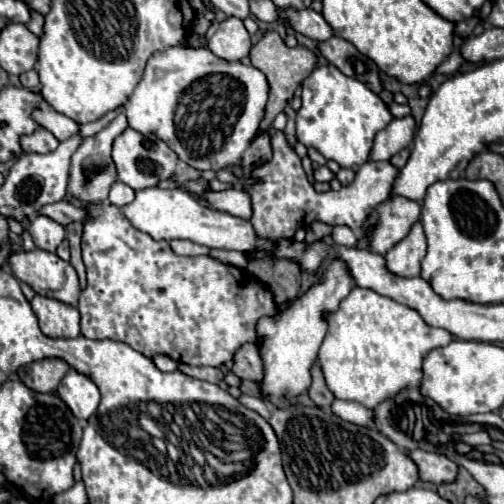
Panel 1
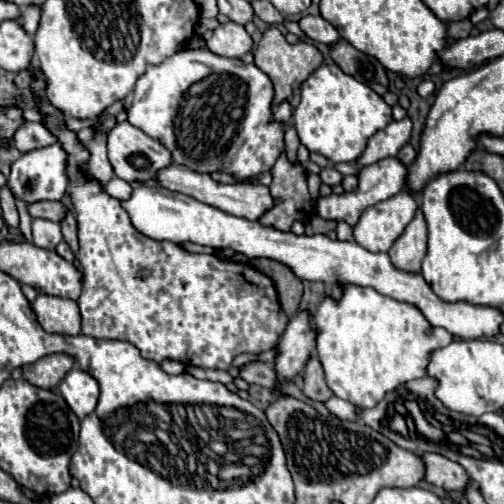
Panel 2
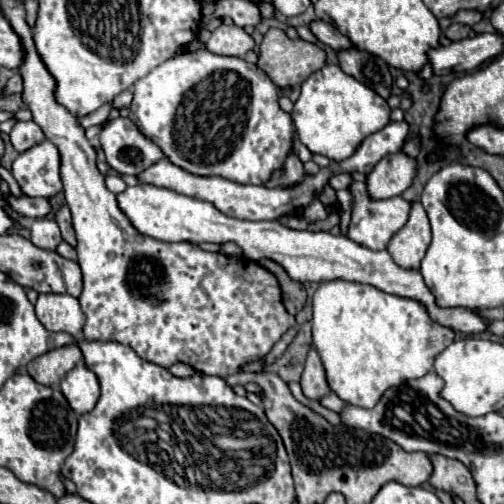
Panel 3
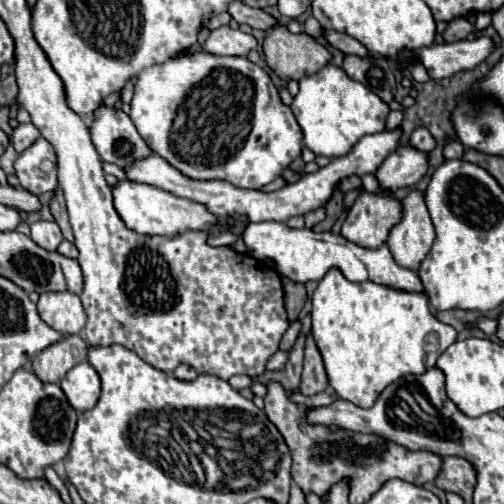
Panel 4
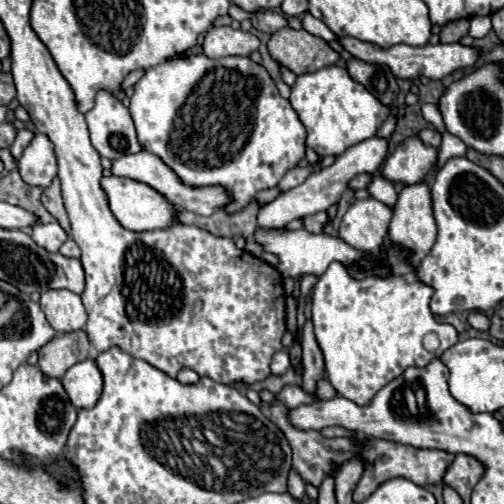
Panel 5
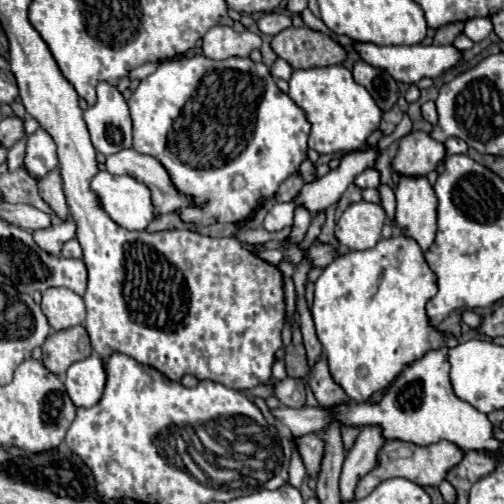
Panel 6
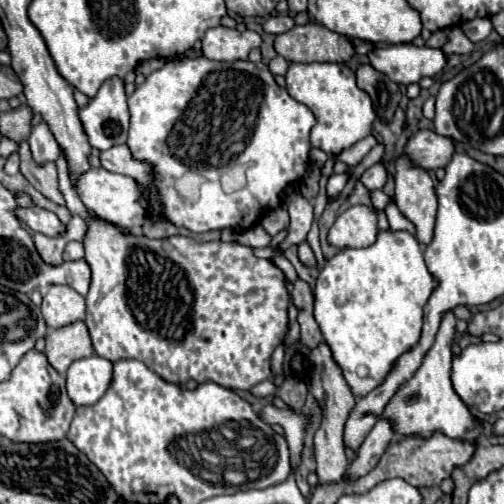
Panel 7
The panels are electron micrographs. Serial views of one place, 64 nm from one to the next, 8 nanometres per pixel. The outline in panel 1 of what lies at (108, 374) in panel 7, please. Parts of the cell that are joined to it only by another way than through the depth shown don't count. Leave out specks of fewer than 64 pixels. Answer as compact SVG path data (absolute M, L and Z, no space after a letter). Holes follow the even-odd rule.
M72 368L64 376L64 380L58 384L56 392L64 400L64 404L68 404L72 414L80 420L88 420L100 404L100 392L96 384L88 376L78 374Z

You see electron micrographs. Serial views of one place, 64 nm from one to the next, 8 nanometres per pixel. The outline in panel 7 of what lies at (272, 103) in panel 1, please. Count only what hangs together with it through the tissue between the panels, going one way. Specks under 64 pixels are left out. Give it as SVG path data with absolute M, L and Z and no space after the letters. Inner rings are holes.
M322 24L294 26L292 30L278 34L274 40L276 52L288 62L348 62L354 54L348 38L330 32Z

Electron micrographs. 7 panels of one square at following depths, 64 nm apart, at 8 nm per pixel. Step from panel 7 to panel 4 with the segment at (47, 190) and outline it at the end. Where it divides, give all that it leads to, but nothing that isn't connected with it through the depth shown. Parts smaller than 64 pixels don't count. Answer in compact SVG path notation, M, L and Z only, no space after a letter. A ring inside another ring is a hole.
M56 188L56 194L54 194L54 198L50 200L50 210L52 210L52 216L54 216L56 224L58 224L60 230L62 230L62 236L64 236L68 242L72 242L74 236L72 236L72 228L70 228L70 224L68 224L68 212L66 212L66 204L64 204L64 196L62 196L62 190L60 190L60 188Z

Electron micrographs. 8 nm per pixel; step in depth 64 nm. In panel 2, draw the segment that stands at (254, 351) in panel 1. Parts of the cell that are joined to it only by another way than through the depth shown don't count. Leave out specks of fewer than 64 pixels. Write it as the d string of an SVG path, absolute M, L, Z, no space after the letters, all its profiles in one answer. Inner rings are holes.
M250 360L240 366L240 378L244 378L248 384L260 384L264 388L274 388L276 386L276 374L270 364L260 362L260 360Z

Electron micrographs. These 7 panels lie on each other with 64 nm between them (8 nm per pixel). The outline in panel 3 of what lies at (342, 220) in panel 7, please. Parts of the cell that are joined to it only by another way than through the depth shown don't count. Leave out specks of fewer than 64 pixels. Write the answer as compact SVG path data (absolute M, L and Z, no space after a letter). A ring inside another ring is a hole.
M356 180L348 186L348 190L356 202L354 210L352 210L352 222L350 222L348 238L360 246L370 248L370 250L386 250L392 236L408 222L412 202L404 200L402 196L394 196L394 198L386 198L386 200L370 200L366 194L366 188L362 188L362 182L356 182Z

